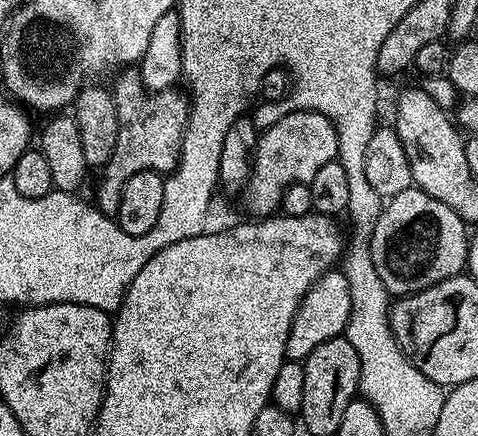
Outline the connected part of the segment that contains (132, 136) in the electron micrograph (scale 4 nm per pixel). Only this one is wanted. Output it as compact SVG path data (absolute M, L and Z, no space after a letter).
M124 71L120 75L121 77L116 81L116 89L114 88L118 111L118 143L114 143L114 155L110 155L108 162L102 166L101 173L104 174L100 177L100 186L97 187L96 198L94 198L96 208L109 215L114 215L118 211L122 187L126 187L126 179L130 179L130 175L138 175L138 171L154 171L167 175L175 169L180 161L180 148L188 126L190 104L189 98L183 92L179 93L179 88L173 87L157 93L149 93L142 83L139 72Z

